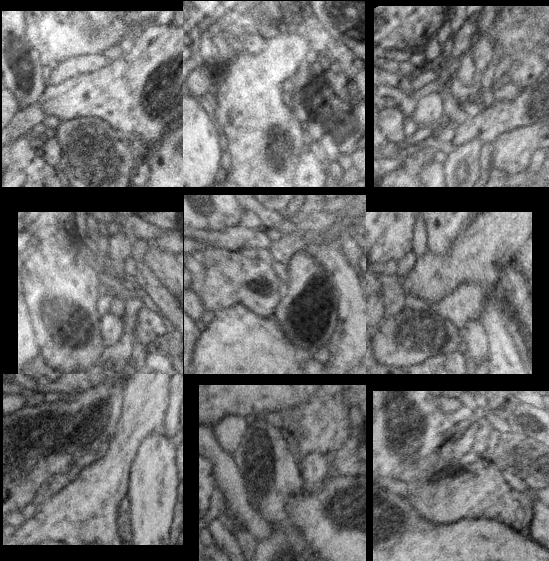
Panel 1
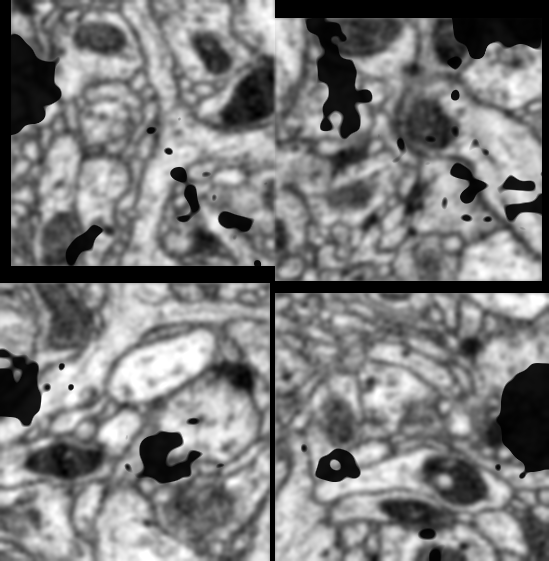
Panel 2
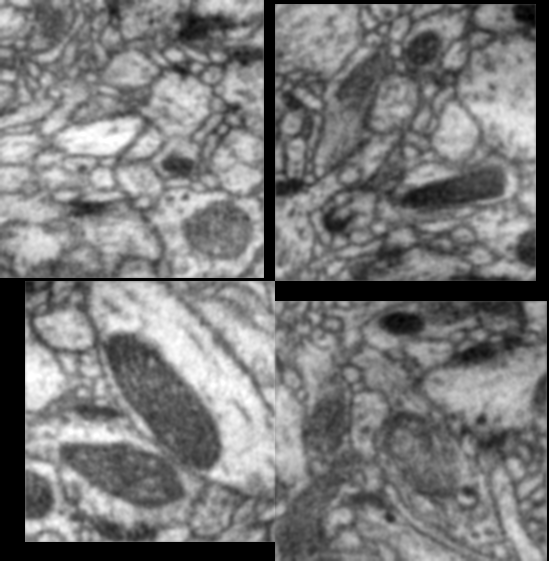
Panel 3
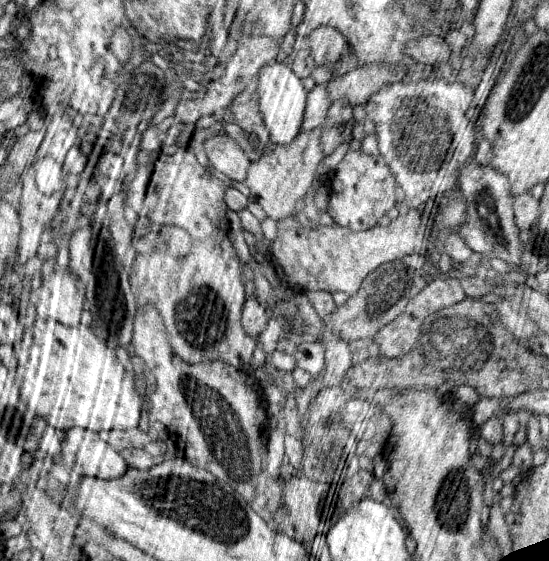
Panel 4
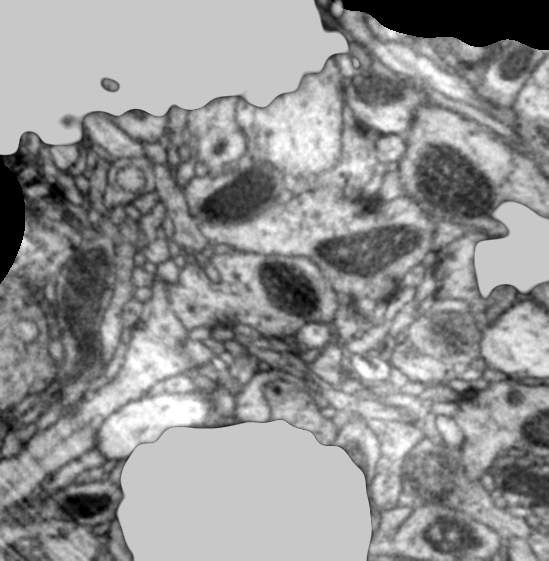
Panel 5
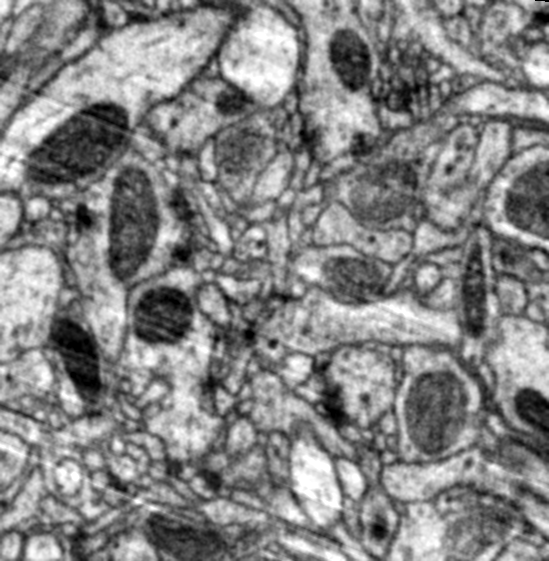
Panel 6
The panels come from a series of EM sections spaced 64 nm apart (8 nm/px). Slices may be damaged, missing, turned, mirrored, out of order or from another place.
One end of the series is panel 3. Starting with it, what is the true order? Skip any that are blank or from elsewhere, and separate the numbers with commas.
3, 4, 6, 5, 1, 2

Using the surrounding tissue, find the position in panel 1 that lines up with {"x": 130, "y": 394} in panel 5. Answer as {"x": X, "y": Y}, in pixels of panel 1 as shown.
{"x": 124, "y": 471}

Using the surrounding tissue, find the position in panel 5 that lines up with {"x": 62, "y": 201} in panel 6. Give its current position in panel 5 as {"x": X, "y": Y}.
{"x": 391, "y": 173}

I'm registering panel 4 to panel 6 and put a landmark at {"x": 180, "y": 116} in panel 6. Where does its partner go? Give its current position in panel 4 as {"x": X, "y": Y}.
{"x": 287, "y": 510}

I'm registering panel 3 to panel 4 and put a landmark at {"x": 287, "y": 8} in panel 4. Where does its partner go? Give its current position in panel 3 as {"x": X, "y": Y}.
{"x": 20, "y": 178}

